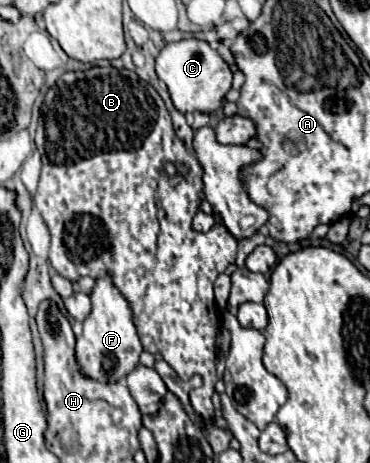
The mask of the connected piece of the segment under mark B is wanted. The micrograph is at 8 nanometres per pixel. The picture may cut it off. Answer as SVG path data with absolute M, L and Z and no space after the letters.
M97 66L97 68L89 68L85 72L81 72L81 70L65 72L45 94L45 100L41 104L41 118L39 118L39 126L37 126L37 134L35 134L35 144L37 144L37 150L41 154L43 168L41 168L41 180L39 180L37 192L33 196L33 204L39 210L39 214L43 216L45 224L49 226L49 232L51 232L51 250L49 250L51 266L71 282L77 282L81 276L91 276L95 280L105 278L107 270L109 270L115 288L129 302L135 328L141 330L143 350L151 352L151 354L161 352L165 362L177 372L177 376L181 380L189 380L193 374L199 374L203 378L203 386L193 388L189 396L191 396L191 404L193 404L195 412L201 414L205 420L211 420L213 418L211 396L215 392L215 382L217 382L217 376L215 376L215 358L217 358L215 356L215 338L217 338L217 332L221 326L219 310L217 310L217 304L213 298L213 282L231 262L235 262L237 240L227 230L211 230L207 234L201 234L201 232L195 232L191 228L191 220L197 214L199 204L205 200L203 168L193 154L187 154L183 142L175 136L171 116L169 116L161 96L157 94L157 90L149 82L141 80L131 70L117 70L113 66L105 66L105 68Z

